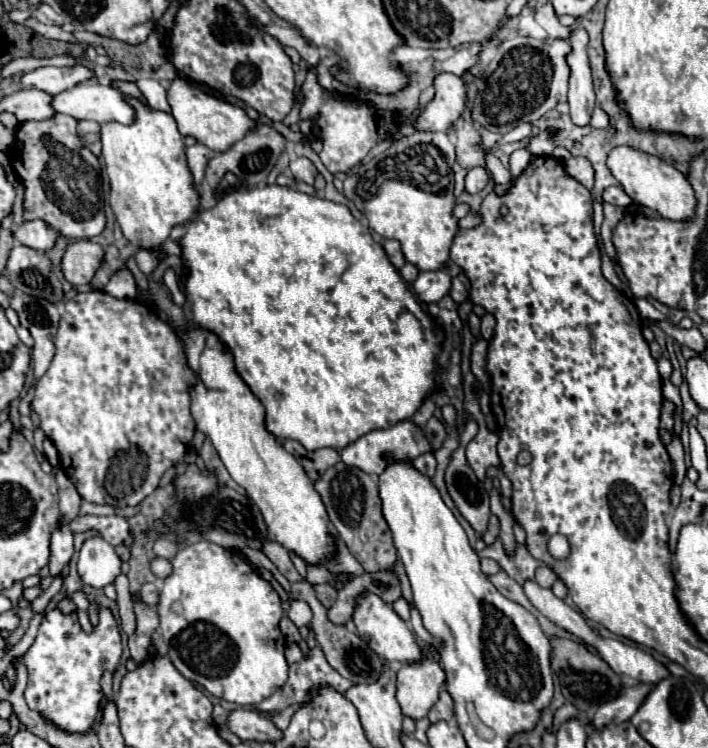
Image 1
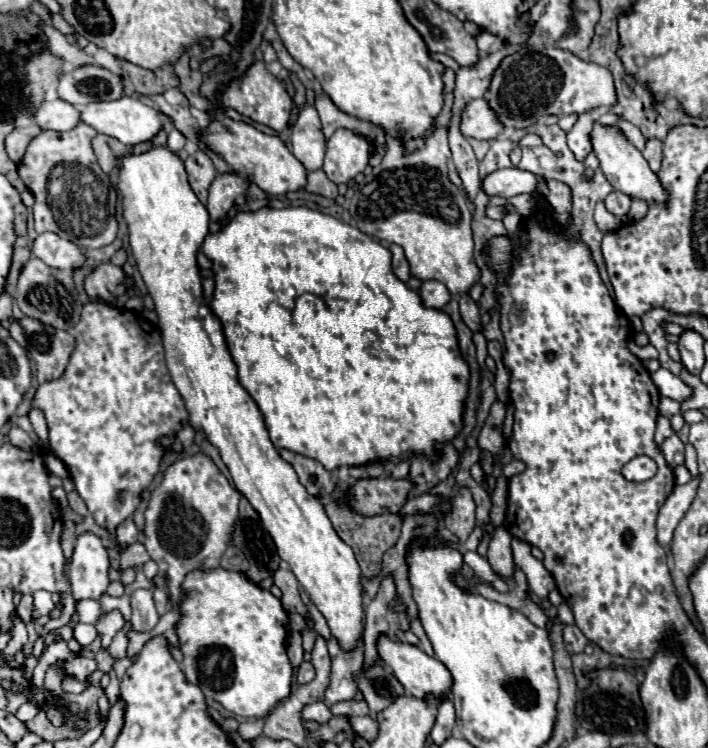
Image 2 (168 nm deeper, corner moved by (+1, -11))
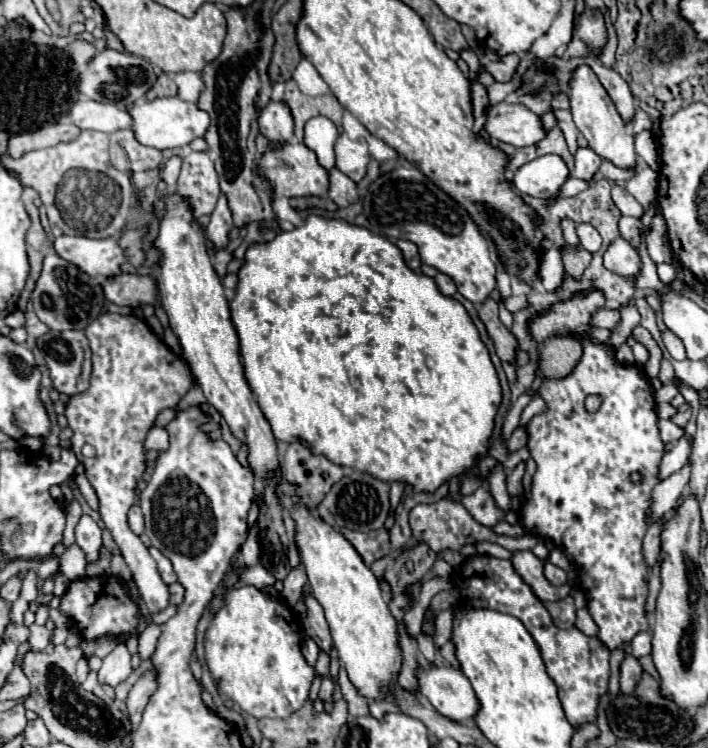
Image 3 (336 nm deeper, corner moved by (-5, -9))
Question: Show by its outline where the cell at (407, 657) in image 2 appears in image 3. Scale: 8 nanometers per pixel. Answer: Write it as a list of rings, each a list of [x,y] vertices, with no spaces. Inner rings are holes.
[[[428,666],[418,670],[418,680],[420,694],[424,694],[442,716],[454,722],[466,722],[478,714],[478,696],[462,670],[452,666]]]

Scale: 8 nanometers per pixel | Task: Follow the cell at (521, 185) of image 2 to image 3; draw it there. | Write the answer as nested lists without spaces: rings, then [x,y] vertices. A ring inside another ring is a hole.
[[[546,154],[518,168],[512,176],[512,184],[522,194],[536,198],[554,198],[568,176],[570,170],[566,162],[556,154]]]

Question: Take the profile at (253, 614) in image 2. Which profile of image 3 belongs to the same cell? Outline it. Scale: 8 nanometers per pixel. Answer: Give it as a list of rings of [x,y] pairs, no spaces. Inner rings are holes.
[[[254,586],[226,594],[222,610],[206,630],[206,664],[218,690],[254,718],[288,718],[304,706],[314,668],[300,650],[302,630],[296,614],[278,598]]]

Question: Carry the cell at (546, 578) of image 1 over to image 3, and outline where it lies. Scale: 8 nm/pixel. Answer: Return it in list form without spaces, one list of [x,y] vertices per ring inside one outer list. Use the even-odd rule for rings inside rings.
[[[548,560],[544,562],[544,574],[546,574],[546,578],[548,578],[554,586],[562,586],[562,584],[566,584],[566,572],[564,572],[562,568],[550,564]]]

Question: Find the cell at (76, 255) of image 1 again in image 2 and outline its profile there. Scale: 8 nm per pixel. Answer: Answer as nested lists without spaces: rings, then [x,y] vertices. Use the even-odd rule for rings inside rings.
[[[102,262],[84,278],[84,290],[90,298],[116,298],[126,290],[126,274],[112,262]]]

